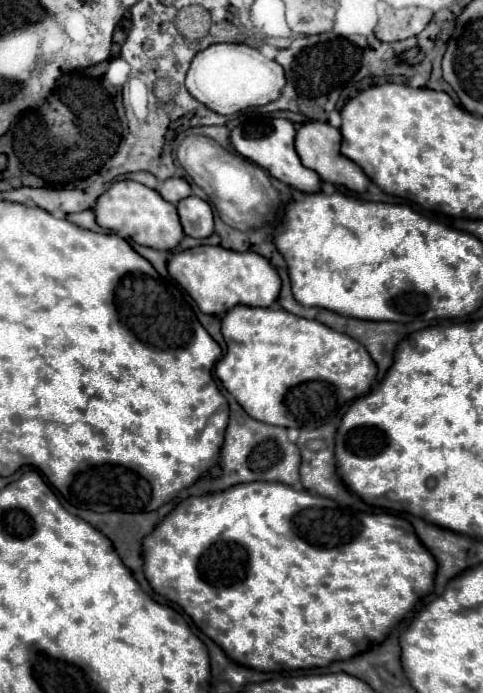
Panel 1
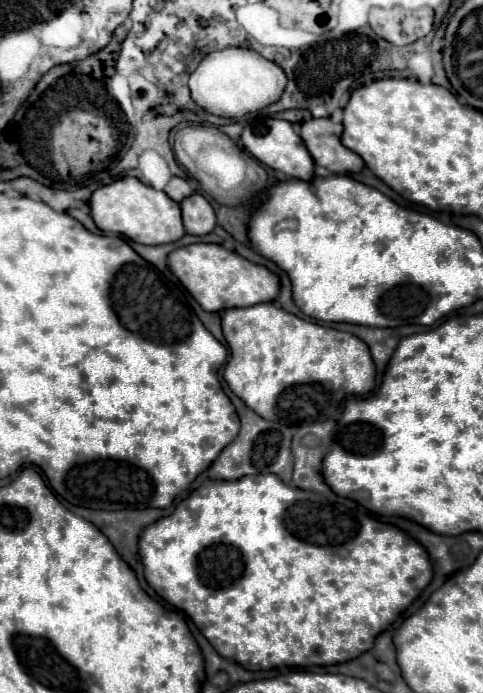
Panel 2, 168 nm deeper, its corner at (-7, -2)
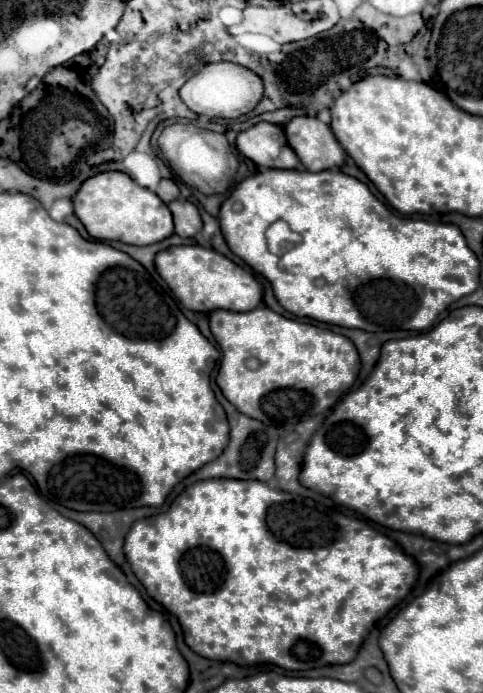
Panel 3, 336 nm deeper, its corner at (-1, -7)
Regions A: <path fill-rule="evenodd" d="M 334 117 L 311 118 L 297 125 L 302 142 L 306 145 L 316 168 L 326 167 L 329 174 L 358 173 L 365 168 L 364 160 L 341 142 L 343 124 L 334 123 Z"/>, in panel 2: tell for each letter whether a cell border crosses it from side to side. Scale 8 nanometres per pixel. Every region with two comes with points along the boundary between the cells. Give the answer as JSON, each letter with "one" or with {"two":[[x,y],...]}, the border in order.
{"A":"one"}

